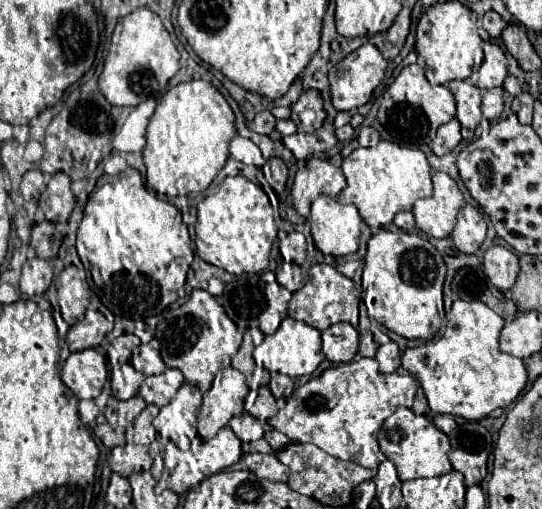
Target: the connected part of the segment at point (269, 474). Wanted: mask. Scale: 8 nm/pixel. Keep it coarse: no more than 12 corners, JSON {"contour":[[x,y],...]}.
{"contour":[[247,453],[245,465],[261,479],[287,481],[289,467],[275,453]]}

